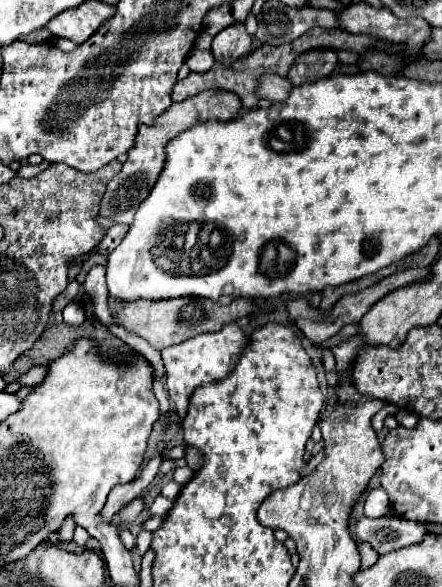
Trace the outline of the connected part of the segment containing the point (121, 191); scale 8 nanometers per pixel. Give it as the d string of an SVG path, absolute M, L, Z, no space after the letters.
M205 90L193 98L187 98L185 102L173 102L151 126L141 124L135 136L135 146L127 152L127 162L123 164L123 170L113 176L113 180L107 184L107 192L103 196L101 204L101 218L111 218L115 224L129 226L133 222L133 216L139 208L139 204L147 198L149 190L159 178L159 172L165 162L165 144L179 136L183 130L207 122L207 120L233 120L241 112L241 100L237 94L227 92L227 90Z

